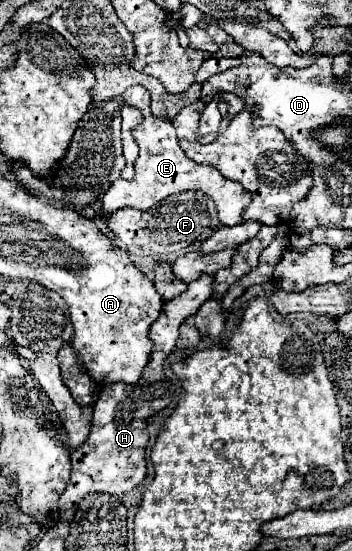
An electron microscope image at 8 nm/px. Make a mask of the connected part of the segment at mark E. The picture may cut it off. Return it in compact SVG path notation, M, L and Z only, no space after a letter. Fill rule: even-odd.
M130 86L122 94L122 102L138 108L144 116L144 120L132 128L132 136L134 136L136 144L140 146L140 156L134 164L136 176L132 180L114 182L112 188L108 190L108 194L104 194L102 210L106 214L114 214L116 210L122 210L122 208L148 210L154 204L158 204L160 200L168 198L170 194L184 192L184 190L200 190L214 200L218 218L224 226L236 226L236 224L244 222L242 214L248 208L248 202L252 202L252 194L248 194L248 190L244 190L240 186L240 182L232 182L232 180L224 178L214 166L204 166L204 164L196 164L194 160L190 160L178 144L176 130L170 124L170 120L160 120L150 112L150 94L144 86Z

